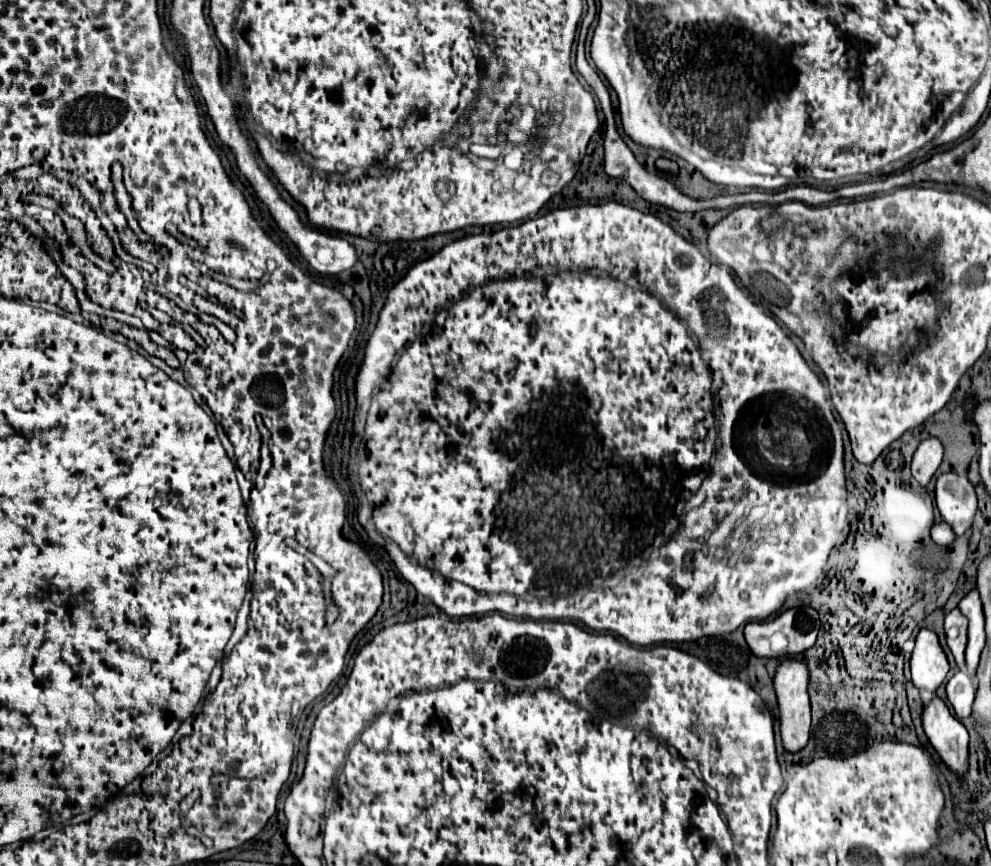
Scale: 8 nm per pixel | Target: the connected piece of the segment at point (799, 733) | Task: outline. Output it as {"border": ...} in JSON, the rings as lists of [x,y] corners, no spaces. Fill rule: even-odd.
{"border":[[[783,660],[775,674],[775,692],[779,700],[779,712],[781,712],[781,738],[789,752],[799,752],[807,740],[811,730],[811,706],[809,706],[809,668],[801,660]]]}

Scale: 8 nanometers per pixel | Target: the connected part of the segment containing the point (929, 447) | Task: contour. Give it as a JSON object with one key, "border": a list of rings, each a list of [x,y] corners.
{"border":[[[927,438],[919,444],[915,450],[913,462],[911,462],[911,474],[921,484],[927,486],[933,474],[937,472],[939,464],[943,460],[943,444],[937,438]]]}

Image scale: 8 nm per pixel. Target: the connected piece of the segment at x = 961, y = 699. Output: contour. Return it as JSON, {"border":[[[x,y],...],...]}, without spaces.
{"border":[[[957,672],[947,682],[947,698],[949,698],[957,718],[971,716],[971,704],[975,700],[975,682],[965,672]]]}

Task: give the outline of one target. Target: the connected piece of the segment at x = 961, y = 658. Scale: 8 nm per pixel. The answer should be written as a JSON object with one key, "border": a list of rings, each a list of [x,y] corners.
{"border":[[[959,608],[945,615],[944,631],[947,646],[951,648],[955,662],[961,670],[965,670],[965,644],[967,644],[967,618],[959,612]]]}

